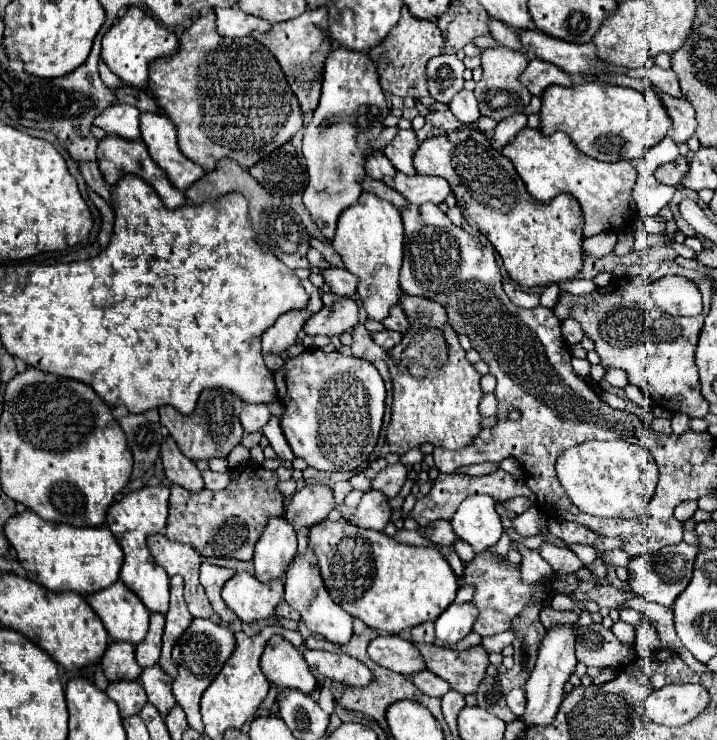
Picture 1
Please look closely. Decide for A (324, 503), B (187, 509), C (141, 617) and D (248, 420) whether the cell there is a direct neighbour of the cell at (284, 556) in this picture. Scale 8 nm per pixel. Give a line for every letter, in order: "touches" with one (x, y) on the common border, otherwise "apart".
A: touches (289, 522)
B: touches (262, 532)
C: apart
D: apart

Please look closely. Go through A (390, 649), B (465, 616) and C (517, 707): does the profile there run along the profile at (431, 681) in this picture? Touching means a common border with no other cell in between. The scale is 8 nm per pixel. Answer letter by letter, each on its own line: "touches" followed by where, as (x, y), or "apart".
A: touches (418, 672)
B: apart
C: apart

